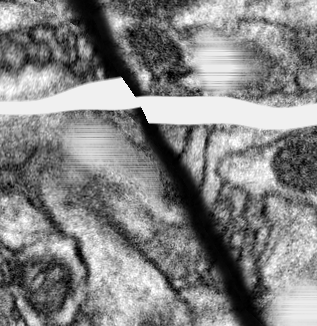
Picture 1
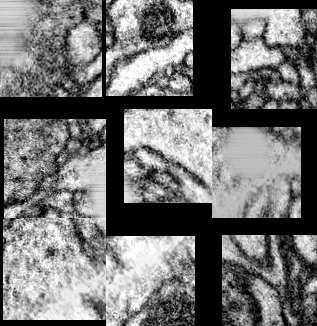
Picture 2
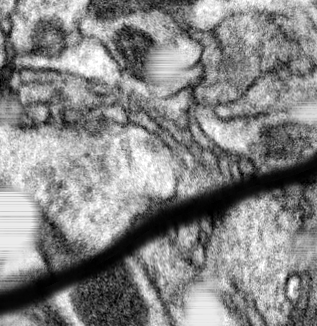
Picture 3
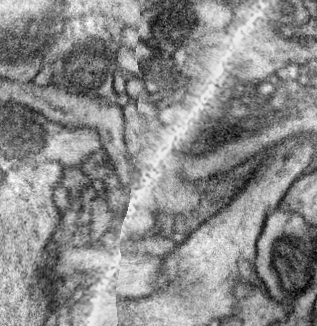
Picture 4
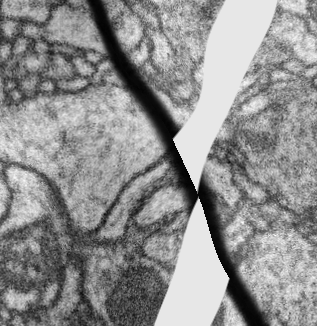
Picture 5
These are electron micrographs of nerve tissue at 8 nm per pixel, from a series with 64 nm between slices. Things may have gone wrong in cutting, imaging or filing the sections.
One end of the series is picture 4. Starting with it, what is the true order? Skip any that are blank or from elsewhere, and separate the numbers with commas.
4, 1, 3, 5, 2

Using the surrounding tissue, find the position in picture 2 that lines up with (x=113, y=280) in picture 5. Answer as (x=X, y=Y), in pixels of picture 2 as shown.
(x=229, y=309)

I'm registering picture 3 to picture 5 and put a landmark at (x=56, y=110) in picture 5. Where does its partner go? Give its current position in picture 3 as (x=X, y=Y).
(x=64, y=137)

